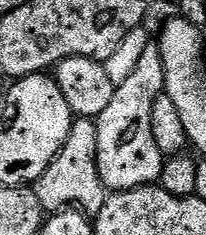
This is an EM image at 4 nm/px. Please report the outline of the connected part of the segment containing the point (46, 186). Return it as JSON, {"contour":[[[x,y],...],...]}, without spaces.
{"contour":[[[73,118],[72,128],[62,149],[56,154],[54,161],[50,161],[46,173],[42,173],[42,177],[38,177],[30,187],[45,212],[75,209],[83,211],[89,217],[95,217],[100,212],[110,192],[98,173],[97,149],[98,129],[95,122],[90,119]]]}

